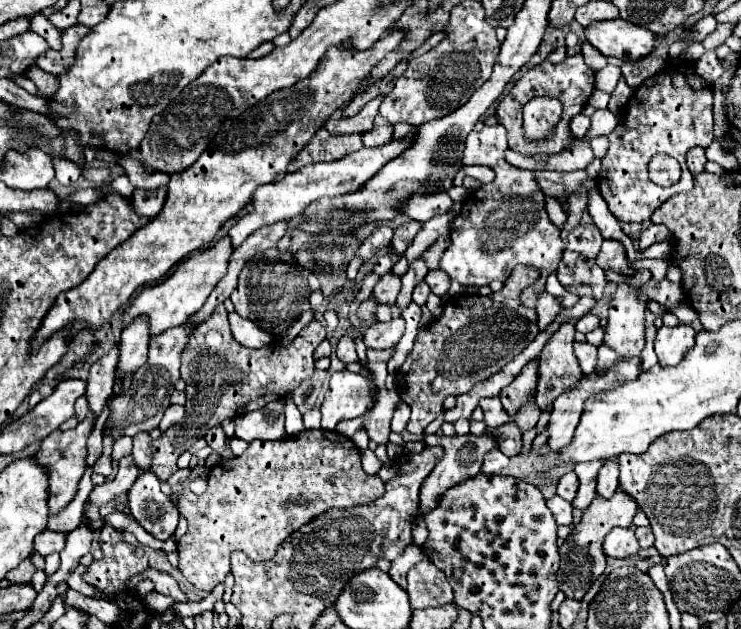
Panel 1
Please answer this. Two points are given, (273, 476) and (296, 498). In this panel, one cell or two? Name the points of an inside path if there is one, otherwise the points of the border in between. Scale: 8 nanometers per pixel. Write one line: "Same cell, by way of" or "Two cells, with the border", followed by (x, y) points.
Same cell, by way of (286, 473)

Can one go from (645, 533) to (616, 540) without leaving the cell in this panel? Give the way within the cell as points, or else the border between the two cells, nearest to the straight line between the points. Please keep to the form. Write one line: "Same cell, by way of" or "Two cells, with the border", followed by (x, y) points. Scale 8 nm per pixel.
Two cells, with the border (635, 527), (635, 535), (638, 539), (642, 552)

